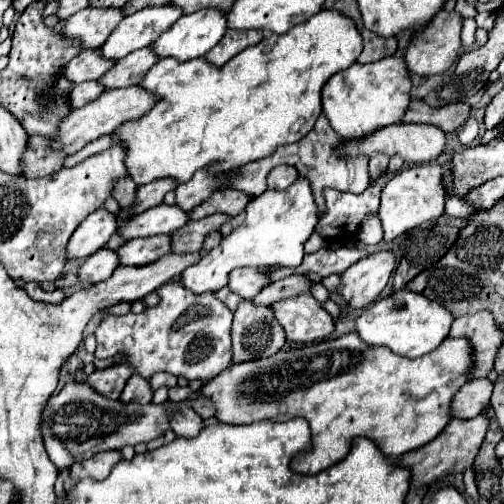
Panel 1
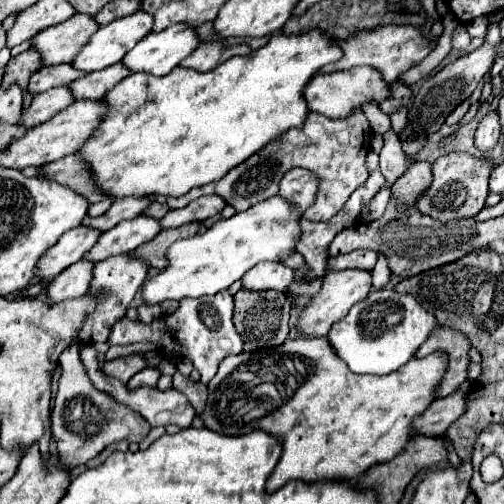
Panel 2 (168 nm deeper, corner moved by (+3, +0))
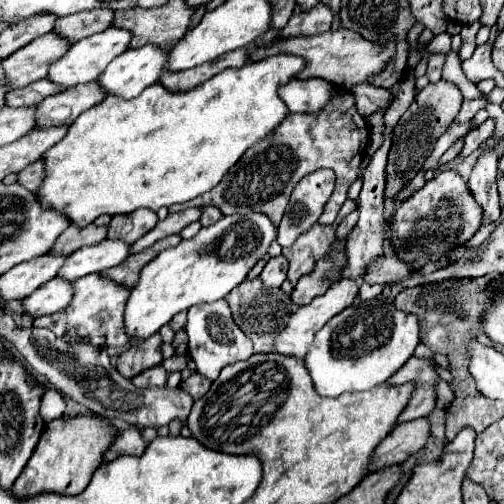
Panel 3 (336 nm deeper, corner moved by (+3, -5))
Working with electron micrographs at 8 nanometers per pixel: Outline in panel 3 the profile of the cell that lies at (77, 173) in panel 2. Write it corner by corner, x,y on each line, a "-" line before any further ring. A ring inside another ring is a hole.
39,160
39,162
27,166
23,172
19,172
19,180
17,182
21,186
25,186
27,190
37,192
39,186
43,184
43,180
45,180
45,162

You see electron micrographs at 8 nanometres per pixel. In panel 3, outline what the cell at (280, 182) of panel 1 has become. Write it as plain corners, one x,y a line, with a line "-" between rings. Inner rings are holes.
321,168
319,172
307,174
291,192
291,200
279,224
277,242
287,248
291,246
303,230
311,228
323,212
335,186
335,172
331,168

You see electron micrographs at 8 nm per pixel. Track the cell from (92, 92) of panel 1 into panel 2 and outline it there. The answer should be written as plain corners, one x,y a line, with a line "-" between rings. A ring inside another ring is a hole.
55,87
45,93
39,93
31,99
31,103
27,107
23,107
21,119
17,125
35,127
35,125
47,121
49,117
53,117
55,113
63,111
65,107
69,107
73,101
75,99
73,99
69,87

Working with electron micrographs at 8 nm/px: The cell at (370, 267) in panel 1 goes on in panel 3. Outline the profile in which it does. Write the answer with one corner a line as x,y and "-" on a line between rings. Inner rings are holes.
343,276
339,282
333,282
333,284
327,288
325,294
315,296
307,306
301,306
297,312
291,314
287,328
279,334
279,340
275,340
275,352
279,352
279,354
293,354
293,356
303,358
303,356
307,354
307,350
311,348
315,334
317,334
333,316
337,316
337,314
343,312
347,306
351,306
351,304
357,300
357,296
359,296
357,280
353,280
353,278
349,278
349,276

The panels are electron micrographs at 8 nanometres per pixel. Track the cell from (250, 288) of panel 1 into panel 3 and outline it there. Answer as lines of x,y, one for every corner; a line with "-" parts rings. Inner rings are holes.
285,256
271,258
271,260
265,264
263,272
259,274
263,286
267,286
267,288
279,288
279,286
285,282
285,278
287,278
287,268
289,268
289,264
287,264

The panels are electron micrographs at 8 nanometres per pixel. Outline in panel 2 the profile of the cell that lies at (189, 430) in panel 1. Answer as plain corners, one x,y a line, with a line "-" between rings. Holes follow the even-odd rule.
83,345
81,347
81,363
85,365
87,375
89,375
91,383
97,387
97,391
103,391
105,395
111,395
115,401
123,403
125,407
131,407
133,411
143,415
151,427
159,427
159,425
165,427
165,425
171,425
171,423
179,425
179,427
189,427
191,425
191,421
195,417
195,409
191,407
191,403
185,399
185,395
181,391
175,391
175,389
161,391
157,387
137,387
137,389
125,387
125,383
119,383
119,379
111,379
101,371
99,361
97,361
97,351
95,351
93,345

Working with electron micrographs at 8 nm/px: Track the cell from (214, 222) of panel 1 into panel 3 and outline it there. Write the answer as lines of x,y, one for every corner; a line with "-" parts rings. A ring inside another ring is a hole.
173,234
173,236
167,236
165,240
159,240
155,242
153,246
149,246
147,250
141,250
137,254
131,254
129,260
125,260
123,264
115,266
115,268
109,268
107,272
103,272
107,278
123,284
123,286
135,286
137,280
139,280
139,274
143,270
145,264
149,264
159,252
163,252
165,248
171,248
171,246
177,246
181,242
181,236

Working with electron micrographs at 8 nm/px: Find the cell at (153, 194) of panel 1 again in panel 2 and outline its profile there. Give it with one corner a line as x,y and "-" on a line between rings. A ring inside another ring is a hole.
123,197
123,199
117,199
113,201
111,209
107,213
103,213
101,217
85,217
83,219
83,227
95,227
97,231
107,231
111,227
115,227
119,221
125,221
125,219
135,219
139,217
147,205
151,203
149,197

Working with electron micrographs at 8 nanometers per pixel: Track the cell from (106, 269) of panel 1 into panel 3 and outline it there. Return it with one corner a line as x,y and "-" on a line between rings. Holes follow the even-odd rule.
57,276
55,280
49,280
47,284
39,286
31,296
27,296
23,300
23,308
31,316
37,318
37,316
55,314
55,312
67,308
71,298
73,298
73,282

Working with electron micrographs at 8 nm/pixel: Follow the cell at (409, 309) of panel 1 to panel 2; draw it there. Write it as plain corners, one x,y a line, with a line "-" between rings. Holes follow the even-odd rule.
393,289
371,291
367,299
355,303
327,333
327,341
345,365
357,375
387,375
403,367
421,343
435,329
435,317
425,311
413,295
401,295

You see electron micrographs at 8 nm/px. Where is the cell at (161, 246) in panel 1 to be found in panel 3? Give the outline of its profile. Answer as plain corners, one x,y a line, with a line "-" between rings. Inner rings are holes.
91,274
75,280
75,296
71,304
55,314
49,316
39,316
33,320
35,328
49,328
57,338
63,342
75,344
75,342
87,342
100,348
125,346
127,344
127,334
125,334
125,322
123,322
123,312
127,306
127,298
133,288
115,284
113,280
101,276
101,274

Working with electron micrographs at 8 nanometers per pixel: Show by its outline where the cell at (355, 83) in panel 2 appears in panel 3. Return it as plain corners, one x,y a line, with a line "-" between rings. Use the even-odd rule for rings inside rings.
321,78
311,80
291,80
287,82
279,96
291,112
319,112
331,102
333,84

